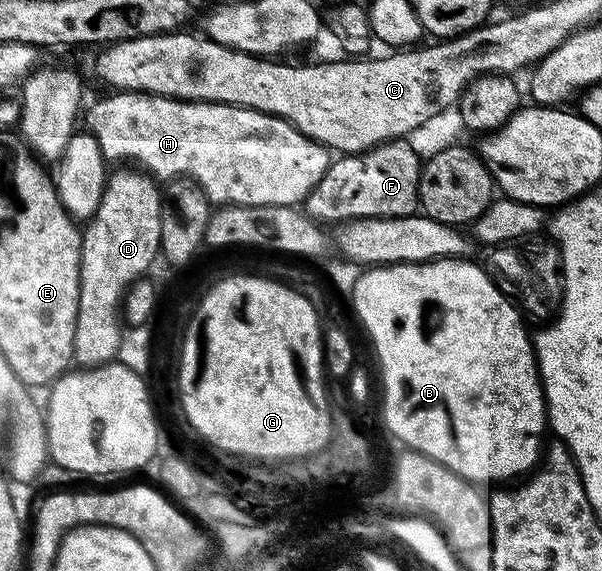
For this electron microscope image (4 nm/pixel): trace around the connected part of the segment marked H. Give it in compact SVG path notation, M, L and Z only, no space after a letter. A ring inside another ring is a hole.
M119 90L114 93L114 100L103 100L100 104L95 104L88 114L87 120L91 123L91 132L95 135L94 142L108 161L132 160L135 164L140 164L144 168L144 173L150 174L156 181L175 180L178 176L188 176L191 180L196 180L198 187L205 193L207 200L219 204L244 204L247 210L262 210L266 208L278 208L280 206L299 206L299 203L309 195L327 176L327 171L331 168L332 153L317 141L310 140L292 127L286 121L265 113L254 112L251 108L239 108L238 111L231 106L204 106L199 102L184 102L178 98L168 98L158 94L147 95L139 90Z

